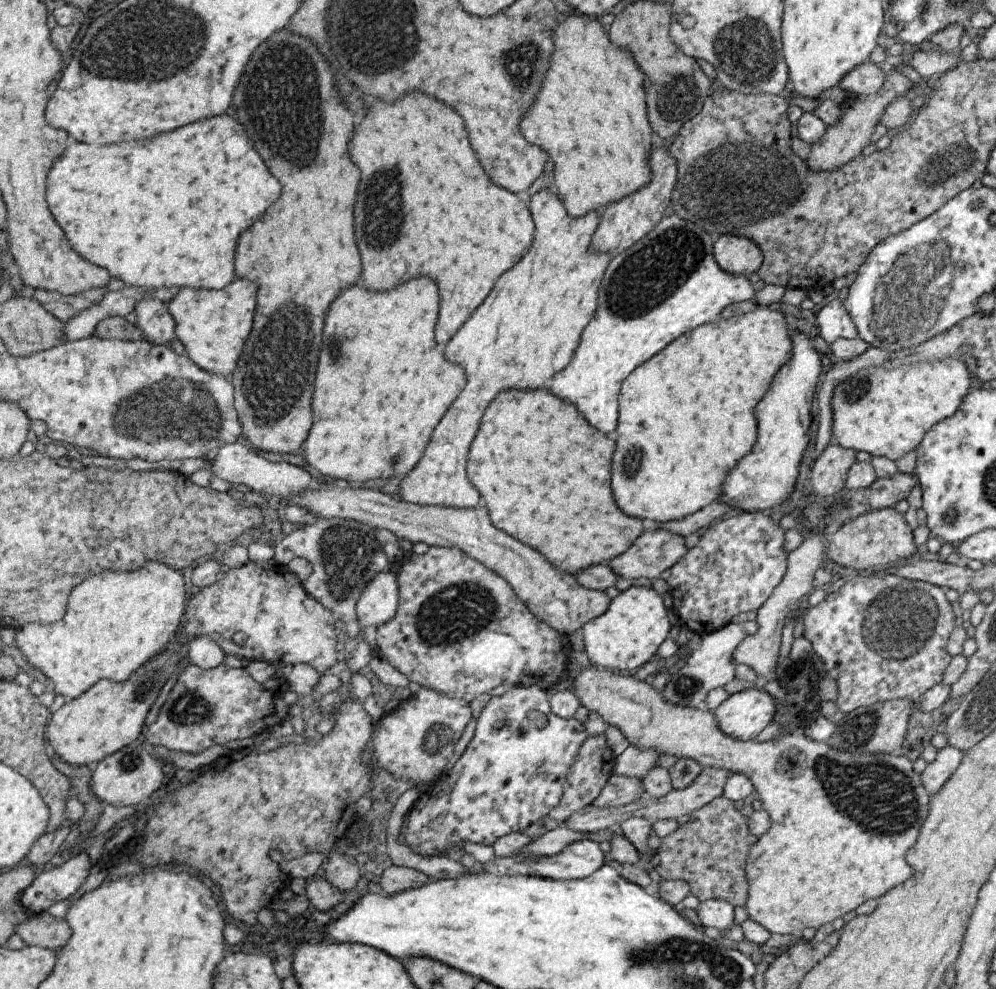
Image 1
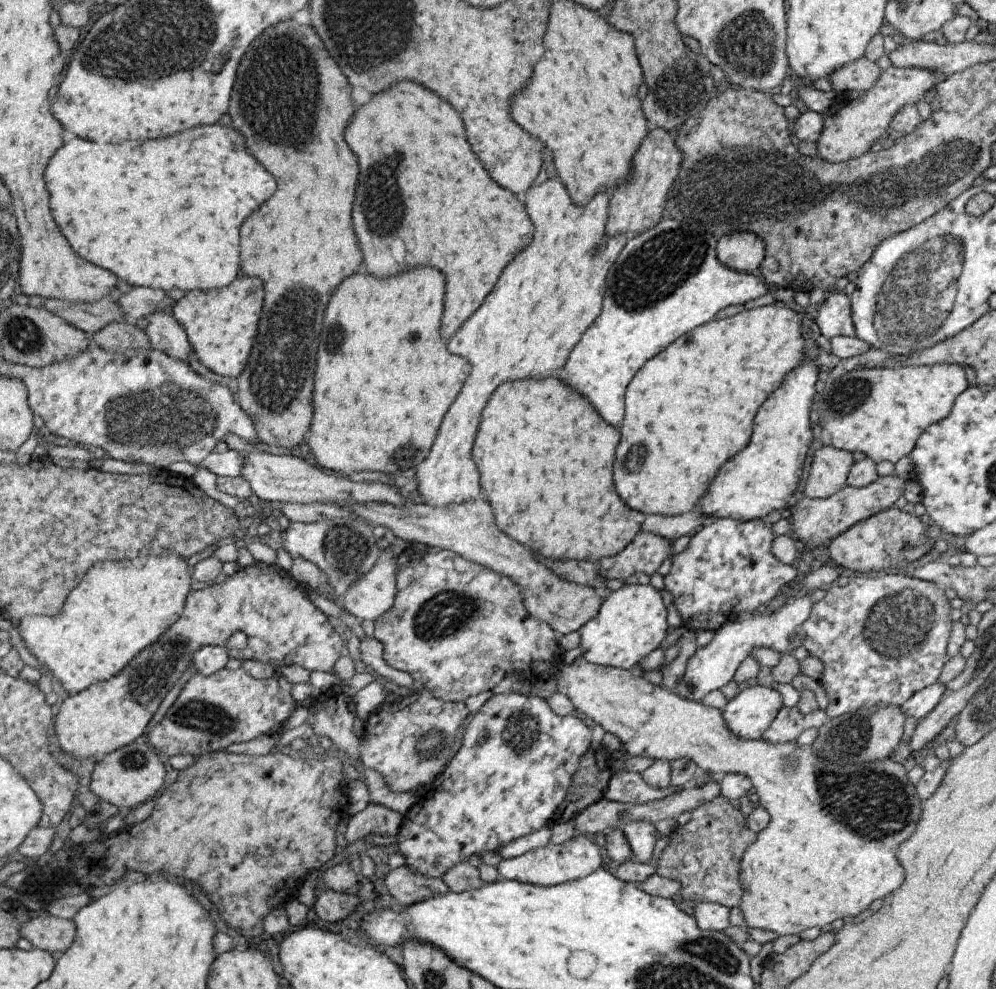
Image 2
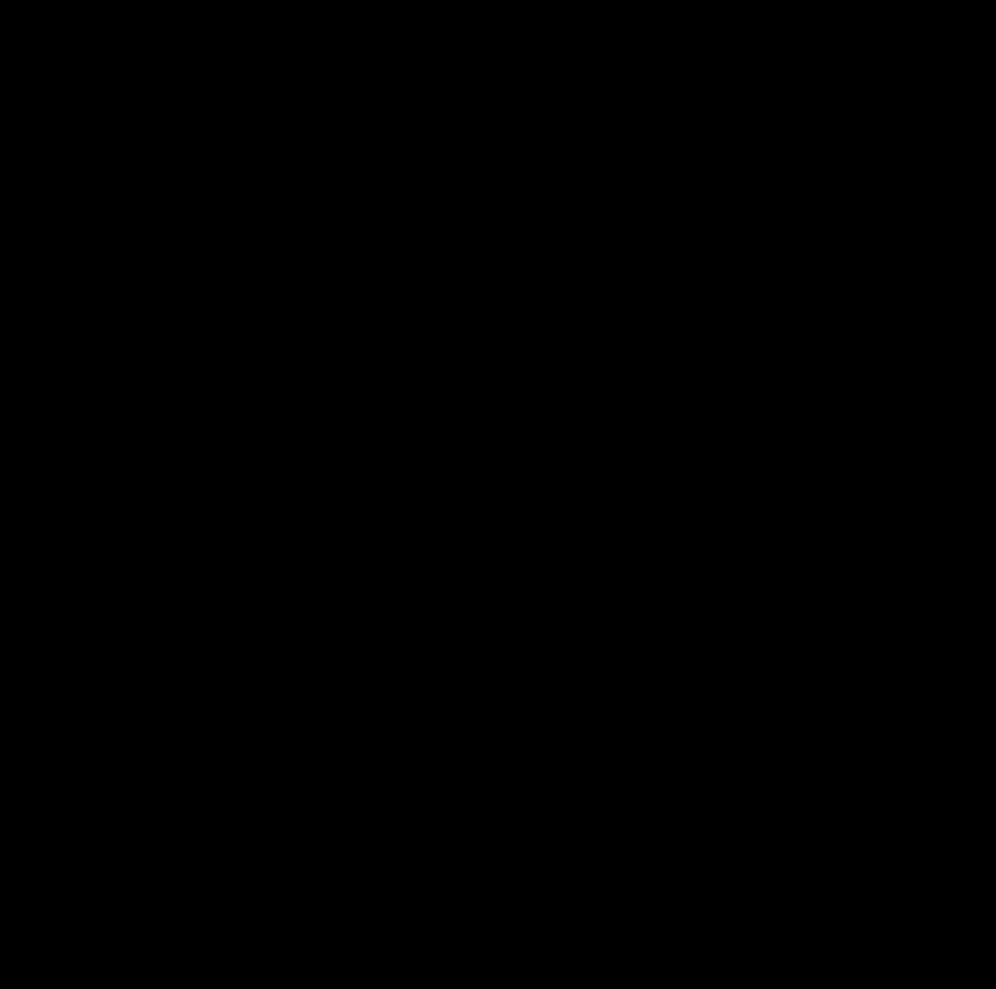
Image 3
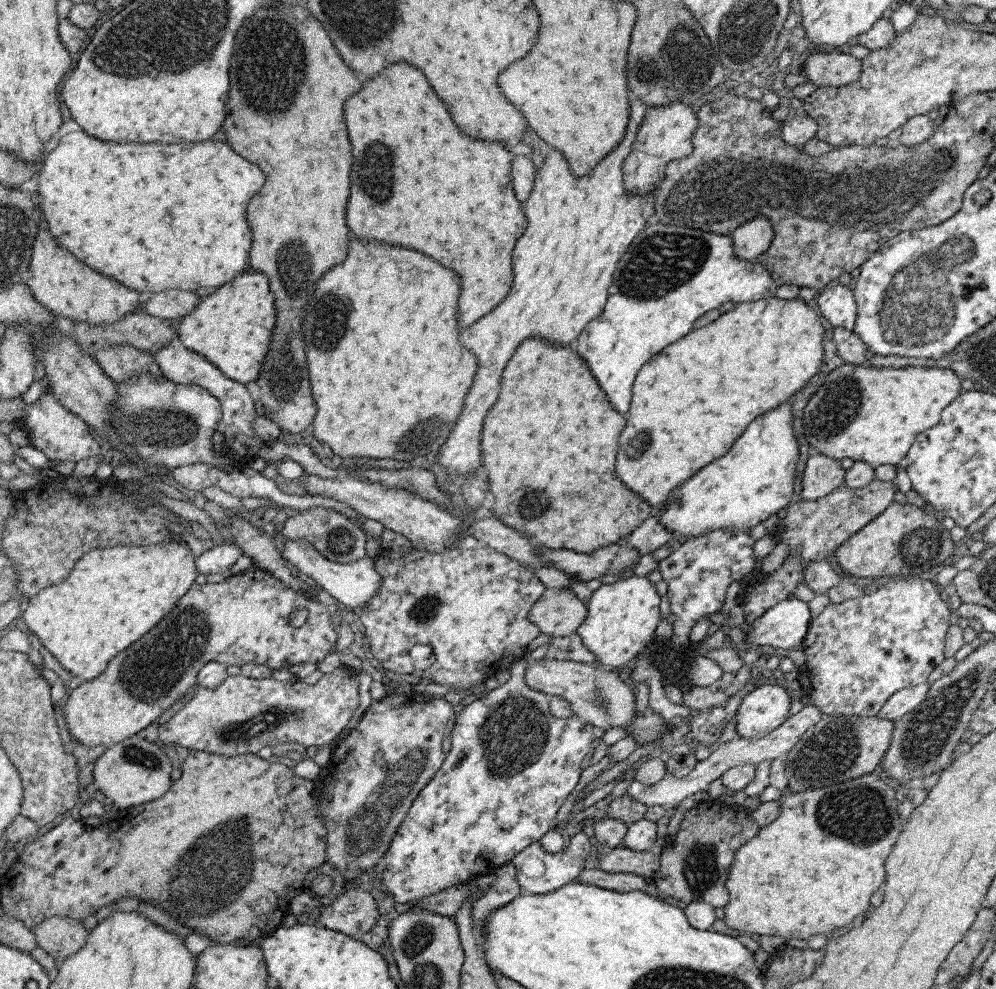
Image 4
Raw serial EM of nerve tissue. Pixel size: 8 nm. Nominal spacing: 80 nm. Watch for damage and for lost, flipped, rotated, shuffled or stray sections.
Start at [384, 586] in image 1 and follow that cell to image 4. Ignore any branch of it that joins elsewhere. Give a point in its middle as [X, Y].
[354, 585]

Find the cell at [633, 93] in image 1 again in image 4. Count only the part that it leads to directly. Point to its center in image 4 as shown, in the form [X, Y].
[573, 89]

